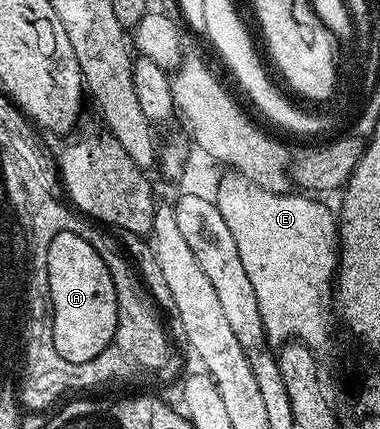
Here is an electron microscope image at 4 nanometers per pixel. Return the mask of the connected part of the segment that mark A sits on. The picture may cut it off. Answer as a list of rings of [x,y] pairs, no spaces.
[[[61,231],[57,233],[55,238],[53,238],[52,243],[48,247],[48,291],[47,294],[49,296],[49,312],[51,314],[51,328],[53,329],[53,337],[51,338],[51,342],[55,344],[55,352],[57,354],[60,354],[61,357],[66,359],[66,361],[71,362],[85,362],[89,361],[90,358],[97,357],[99,353],[101,353],[103,350],[105,350],[107,347],[112,346],[114,337],[115,337],[115,326],[117,325],[117,293],[113,289],[113,277],[109,277],[109,269],[105,265],[105,261],[103,260],[103,251],[100,250],[100,248],[95,248],[93,244],[90,243],[89,240],[86,239],[86,234],[77,232],[77,231]]]

